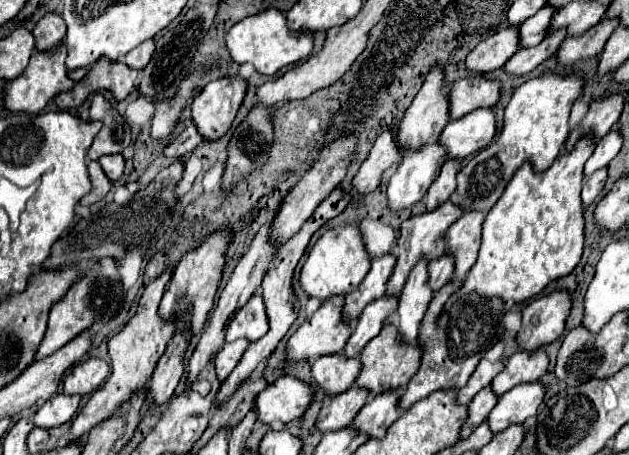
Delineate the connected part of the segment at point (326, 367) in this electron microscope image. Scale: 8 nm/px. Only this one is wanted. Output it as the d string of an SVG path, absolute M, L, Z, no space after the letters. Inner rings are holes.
M342 353L318 357L312 363L312 377L316 385L324 387L328 397L350 389L360 373L358 357L342 357Z

